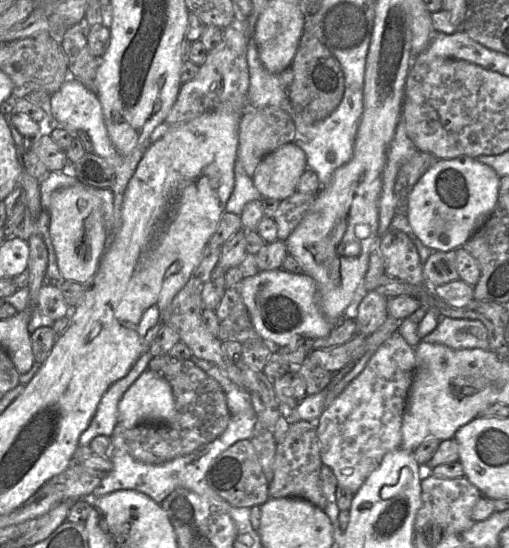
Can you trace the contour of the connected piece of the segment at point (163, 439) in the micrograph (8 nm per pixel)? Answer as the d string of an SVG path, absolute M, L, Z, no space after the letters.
M169 354L153 357L149 362L148 370L155 372L170 384L175 399L173 419L162 425L140 424L133 428L126 428L118 422L110 437L111 446L114 450L123 451L142 463L161 464L194 452L201 446L215 440L225 431L231 414L227 407L225 393L215 379L208 376L192 361L176 359Z

